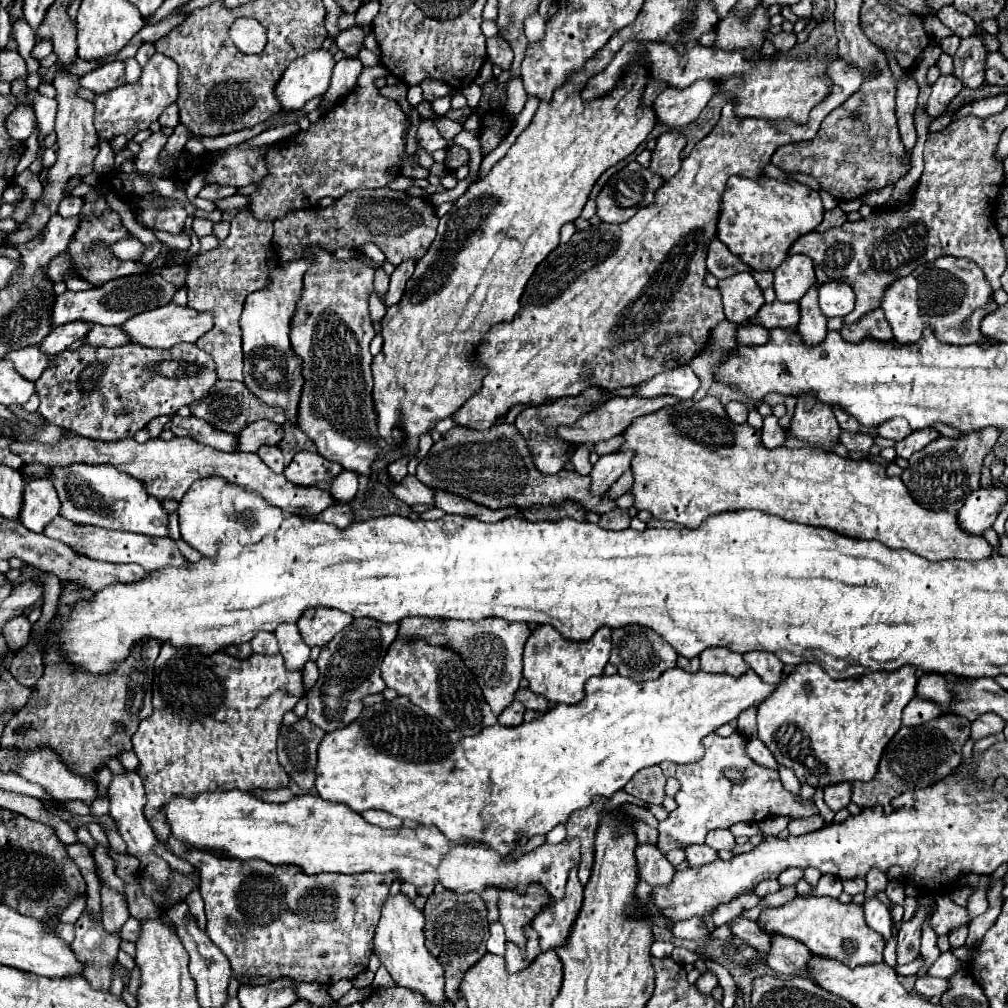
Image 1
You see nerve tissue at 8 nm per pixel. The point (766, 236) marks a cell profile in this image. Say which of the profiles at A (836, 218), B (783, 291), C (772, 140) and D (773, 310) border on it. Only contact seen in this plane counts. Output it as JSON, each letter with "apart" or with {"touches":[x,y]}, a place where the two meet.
{"A":{"touches":[821,220]},"B":{"touches":[781,262]},"C":{"touches":[724,191]},"D":"apart"}

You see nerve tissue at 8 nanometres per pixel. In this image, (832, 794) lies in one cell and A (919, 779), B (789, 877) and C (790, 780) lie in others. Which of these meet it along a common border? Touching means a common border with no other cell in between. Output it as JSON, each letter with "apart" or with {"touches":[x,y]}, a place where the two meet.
{"A":{"touches":[850,791]},"B":"apart","C":"apart"}

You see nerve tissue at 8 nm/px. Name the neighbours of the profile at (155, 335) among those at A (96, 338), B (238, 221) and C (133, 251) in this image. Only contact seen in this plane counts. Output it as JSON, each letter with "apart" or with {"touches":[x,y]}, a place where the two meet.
{"A":{"touches":[125,333]},"B":{"touches":[203,310]},"C":"apart"}

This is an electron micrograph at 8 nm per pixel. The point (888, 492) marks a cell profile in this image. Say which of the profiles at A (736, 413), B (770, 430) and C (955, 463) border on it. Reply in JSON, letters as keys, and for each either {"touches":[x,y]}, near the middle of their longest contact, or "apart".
{"A":{"touches":[730,417]},"B":{"touches":[764,444]},"C":{"touches":[920,503]}}

